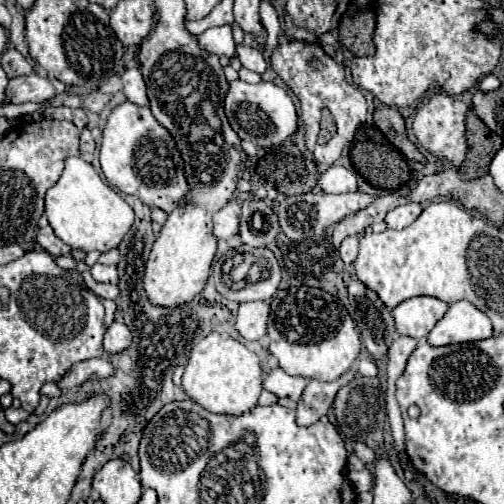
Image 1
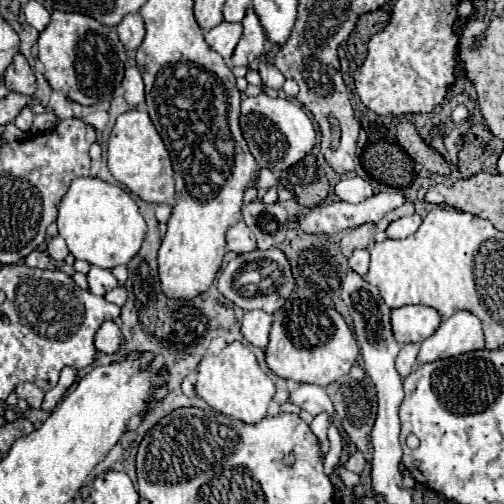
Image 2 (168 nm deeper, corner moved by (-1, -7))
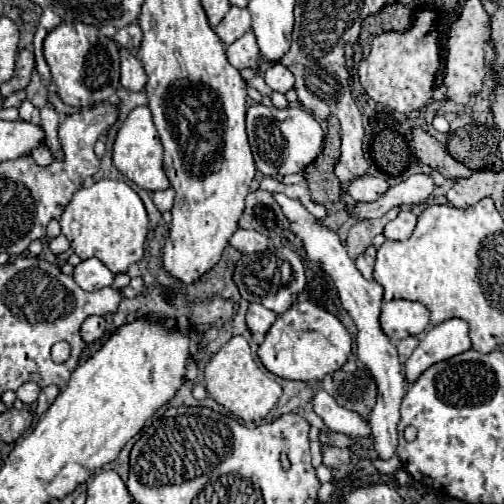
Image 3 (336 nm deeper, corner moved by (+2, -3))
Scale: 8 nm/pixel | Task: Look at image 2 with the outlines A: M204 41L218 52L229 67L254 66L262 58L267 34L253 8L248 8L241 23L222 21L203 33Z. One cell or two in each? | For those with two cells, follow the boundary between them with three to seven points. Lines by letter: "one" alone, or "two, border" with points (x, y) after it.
A: two, border (241, 23), (242, 30), (239, 40), (228, 62)

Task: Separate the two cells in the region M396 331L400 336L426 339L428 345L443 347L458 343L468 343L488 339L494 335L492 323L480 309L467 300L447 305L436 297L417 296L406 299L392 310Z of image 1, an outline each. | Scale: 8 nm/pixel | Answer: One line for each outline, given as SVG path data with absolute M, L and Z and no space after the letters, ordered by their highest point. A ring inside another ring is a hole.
M417 296L406 299L392 310L396 331L400 336L426 339L437 321L447 313L449 306L436 297Z
M467 300L452 303L426 337L428 345L443 347L488 339L494 335L492 323L480 309Z

